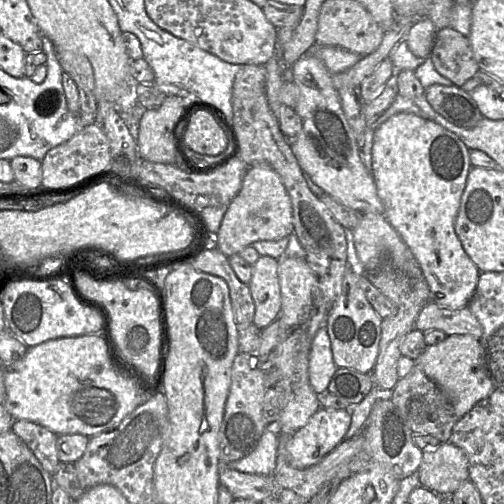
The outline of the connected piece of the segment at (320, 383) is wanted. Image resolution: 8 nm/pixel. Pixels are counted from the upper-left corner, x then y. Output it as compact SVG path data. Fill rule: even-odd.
M321 326L312 340L308 363L309 382L317 395L327 392L329 382L337 368L327 328Z

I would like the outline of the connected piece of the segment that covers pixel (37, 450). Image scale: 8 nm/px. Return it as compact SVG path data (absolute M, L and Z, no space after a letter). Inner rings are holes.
M14 420L11 430L22 439L42 467L53 476L60 462L56 448L58 435L28 420Z

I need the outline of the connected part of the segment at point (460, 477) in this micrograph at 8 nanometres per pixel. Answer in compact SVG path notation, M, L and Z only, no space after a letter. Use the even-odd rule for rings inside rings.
M447 442L425 450L418 469L420 485L440 496L451 496L469 479L469 460L464 450Z

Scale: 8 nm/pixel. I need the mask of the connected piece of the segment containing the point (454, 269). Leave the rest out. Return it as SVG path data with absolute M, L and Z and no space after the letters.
M411 113L393 115L374 129L372 175L384 205L384 215L416 258L432 293L432 301L452 310L468 307L480 276L455 232L456 216L472 168L469 154L467 146L452 132Z

